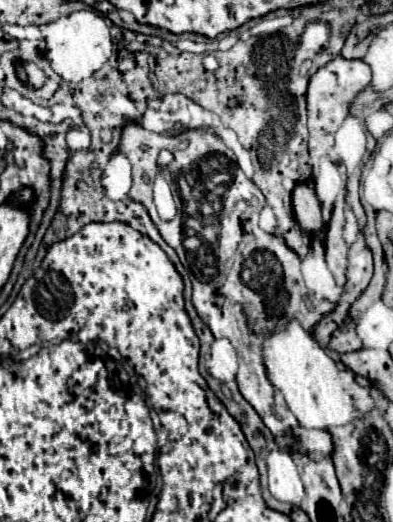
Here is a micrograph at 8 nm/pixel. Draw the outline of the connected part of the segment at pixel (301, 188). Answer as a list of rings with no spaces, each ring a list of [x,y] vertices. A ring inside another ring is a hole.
[[[299,184],[293,190],[293,212],[307,234],[321,234],[323,232],[323,218],[321,206],[315,196],[315,190],[309,184]]]

